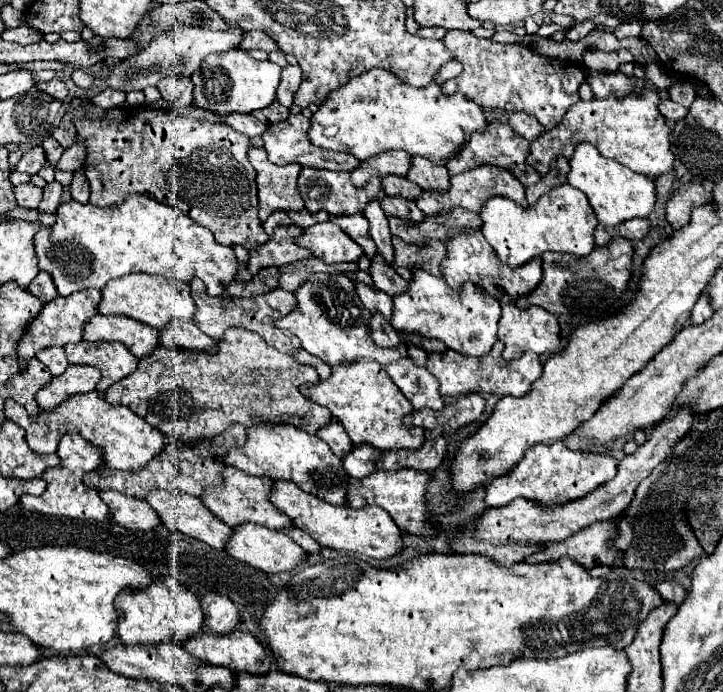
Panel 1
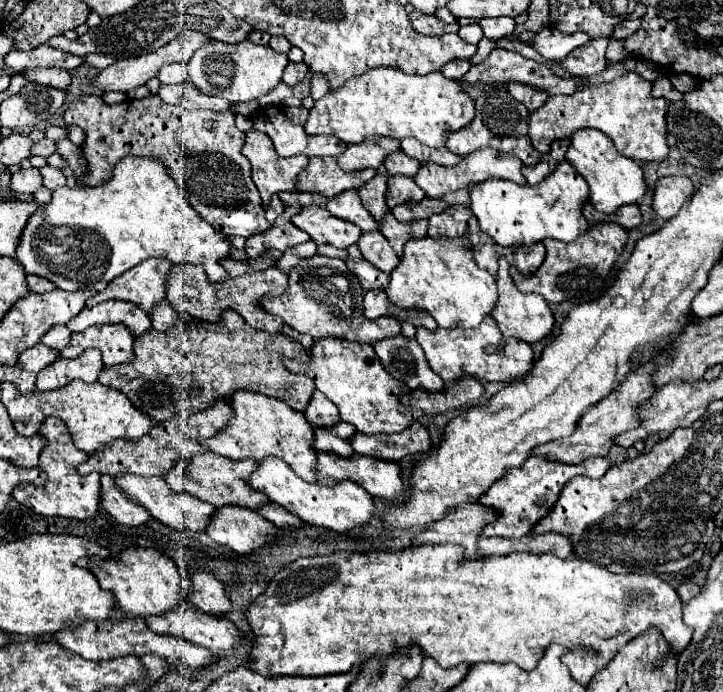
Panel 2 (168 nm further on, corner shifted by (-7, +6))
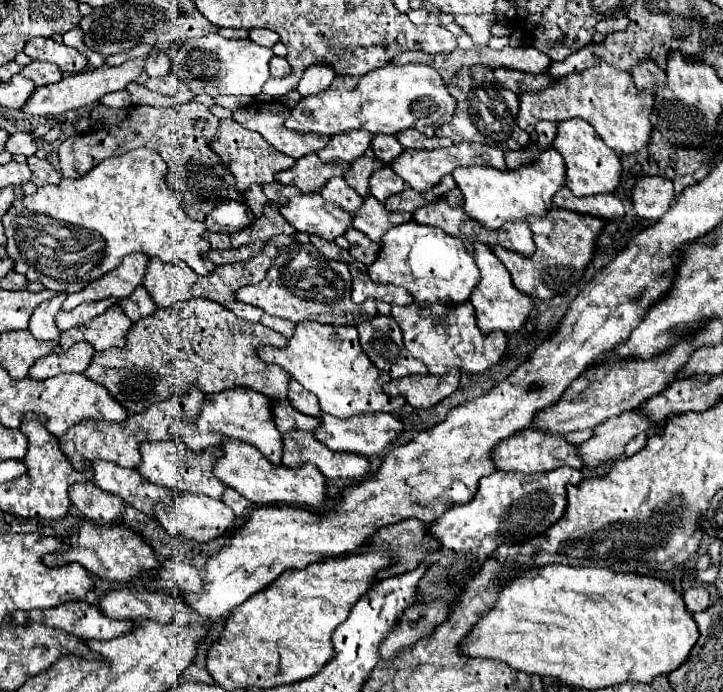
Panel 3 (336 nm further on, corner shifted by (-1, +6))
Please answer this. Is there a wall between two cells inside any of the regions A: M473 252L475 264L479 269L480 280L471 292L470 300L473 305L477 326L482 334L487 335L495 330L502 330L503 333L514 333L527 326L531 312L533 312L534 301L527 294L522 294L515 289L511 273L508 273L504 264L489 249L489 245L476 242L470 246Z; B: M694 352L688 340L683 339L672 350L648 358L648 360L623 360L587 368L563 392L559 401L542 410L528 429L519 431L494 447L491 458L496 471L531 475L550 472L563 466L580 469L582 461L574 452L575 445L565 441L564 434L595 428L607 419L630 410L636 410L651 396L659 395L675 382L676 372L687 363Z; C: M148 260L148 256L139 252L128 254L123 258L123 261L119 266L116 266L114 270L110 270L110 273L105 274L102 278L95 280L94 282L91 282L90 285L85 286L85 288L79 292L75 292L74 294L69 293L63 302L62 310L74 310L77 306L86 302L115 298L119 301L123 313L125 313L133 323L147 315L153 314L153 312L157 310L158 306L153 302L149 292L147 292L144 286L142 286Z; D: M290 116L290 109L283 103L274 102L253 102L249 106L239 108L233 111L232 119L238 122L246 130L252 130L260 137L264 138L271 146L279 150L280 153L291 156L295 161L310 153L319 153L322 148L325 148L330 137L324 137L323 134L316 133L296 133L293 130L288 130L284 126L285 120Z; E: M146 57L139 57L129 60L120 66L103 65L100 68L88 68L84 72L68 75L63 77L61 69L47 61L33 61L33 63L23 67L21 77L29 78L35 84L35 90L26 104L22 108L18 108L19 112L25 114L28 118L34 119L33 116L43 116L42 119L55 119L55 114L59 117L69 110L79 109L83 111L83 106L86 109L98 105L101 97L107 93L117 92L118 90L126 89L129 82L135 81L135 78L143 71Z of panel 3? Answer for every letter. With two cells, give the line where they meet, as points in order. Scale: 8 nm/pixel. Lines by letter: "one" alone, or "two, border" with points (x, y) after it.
A: one
B: two, border (529, 429), (536, 429), (545, 433), (560, 433), (562, 435)
C: two, border (141, 285), (130, 295), (119, 302)
D: one
E: two, border (63, 78), (47, 85), (35, 87)

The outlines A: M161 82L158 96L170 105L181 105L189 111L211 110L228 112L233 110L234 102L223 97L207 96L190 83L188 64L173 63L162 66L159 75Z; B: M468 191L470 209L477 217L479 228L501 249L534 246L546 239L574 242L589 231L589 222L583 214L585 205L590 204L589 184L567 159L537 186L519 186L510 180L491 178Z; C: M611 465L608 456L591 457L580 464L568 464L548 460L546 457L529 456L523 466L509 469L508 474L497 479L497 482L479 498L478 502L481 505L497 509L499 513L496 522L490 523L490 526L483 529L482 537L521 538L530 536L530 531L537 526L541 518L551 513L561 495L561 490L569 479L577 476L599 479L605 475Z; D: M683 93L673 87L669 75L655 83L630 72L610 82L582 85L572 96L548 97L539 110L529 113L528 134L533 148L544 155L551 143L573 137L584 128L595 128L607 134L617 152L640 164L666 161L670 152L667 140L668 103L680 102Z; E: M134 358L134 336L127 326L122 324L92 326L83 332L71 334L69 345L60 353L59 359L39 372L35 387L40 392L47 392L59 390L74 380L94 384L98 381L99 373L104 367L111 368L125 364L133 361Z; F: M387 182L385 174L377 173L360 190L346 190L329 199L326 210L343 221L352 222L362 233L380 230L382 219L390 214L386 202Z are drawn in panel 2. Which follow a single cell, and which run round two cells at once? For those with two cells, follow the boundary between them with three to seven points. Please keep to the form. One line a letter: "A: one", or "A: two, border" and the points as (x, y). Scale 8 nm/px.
A: two, border (189, 83), (175, 84), (162, 85)
B: one
C: one
D: two, border (654, 83), (651, 93), (655, 97), (663, 97), (668, 102)
E: two, border (60, 357), (76, 357), (88, 347), (93, 347), (101, 354), (104, 366)
F: two, border (358, 191), (362, 206), (379, 227)

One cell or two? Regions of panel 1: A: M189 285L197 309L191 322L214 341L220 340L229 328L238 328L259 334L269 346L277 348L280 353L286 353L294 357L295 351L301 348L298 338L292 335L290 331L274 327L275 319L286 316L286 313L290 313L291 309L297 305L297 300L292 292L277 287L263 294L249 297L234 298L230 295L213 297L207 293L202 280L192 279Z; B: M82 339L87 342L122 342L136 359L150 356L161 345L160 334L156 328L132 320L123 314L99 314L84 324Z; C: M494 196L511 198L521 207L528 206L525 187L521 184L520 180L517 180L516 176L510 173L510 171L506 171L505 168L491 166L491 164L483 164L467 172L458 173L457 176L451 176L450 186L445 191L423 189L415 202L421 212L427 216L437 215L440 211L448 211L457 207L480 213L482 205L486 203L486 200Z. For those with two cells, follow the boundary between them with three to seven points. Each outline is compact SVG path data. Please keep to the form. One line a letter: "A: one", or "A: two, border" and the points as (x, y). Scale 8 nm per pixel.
A: one
B: one
C: one

